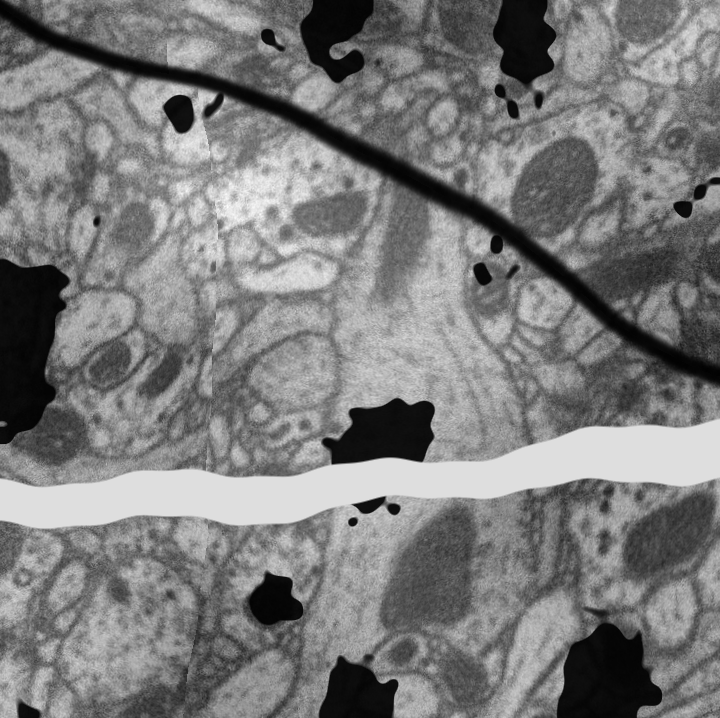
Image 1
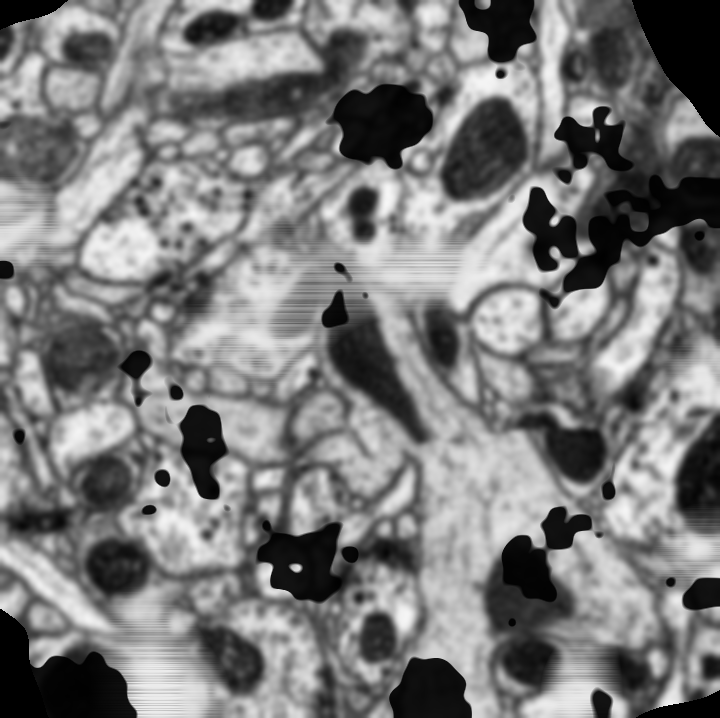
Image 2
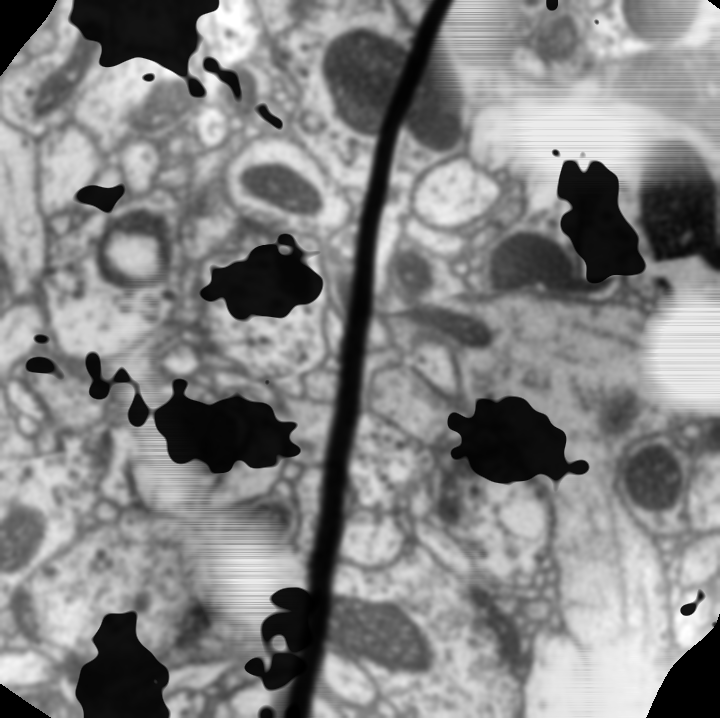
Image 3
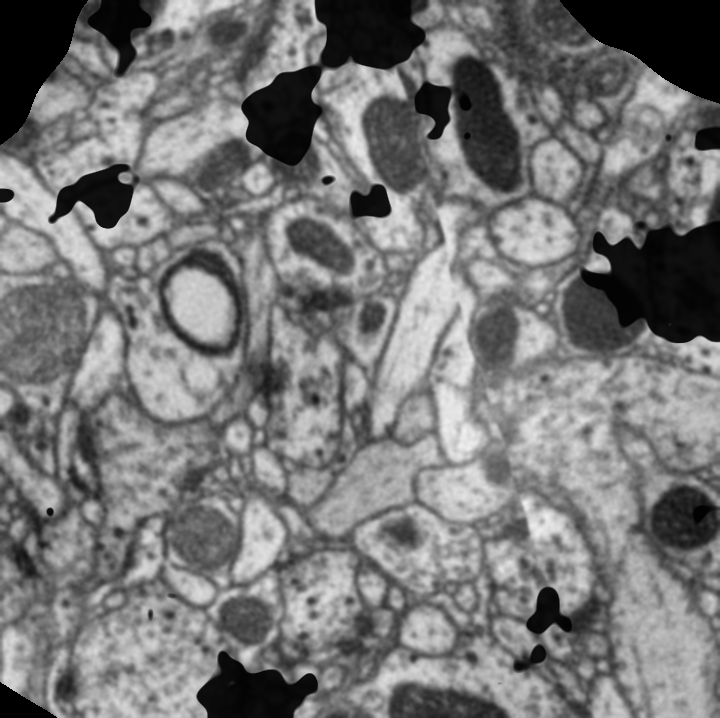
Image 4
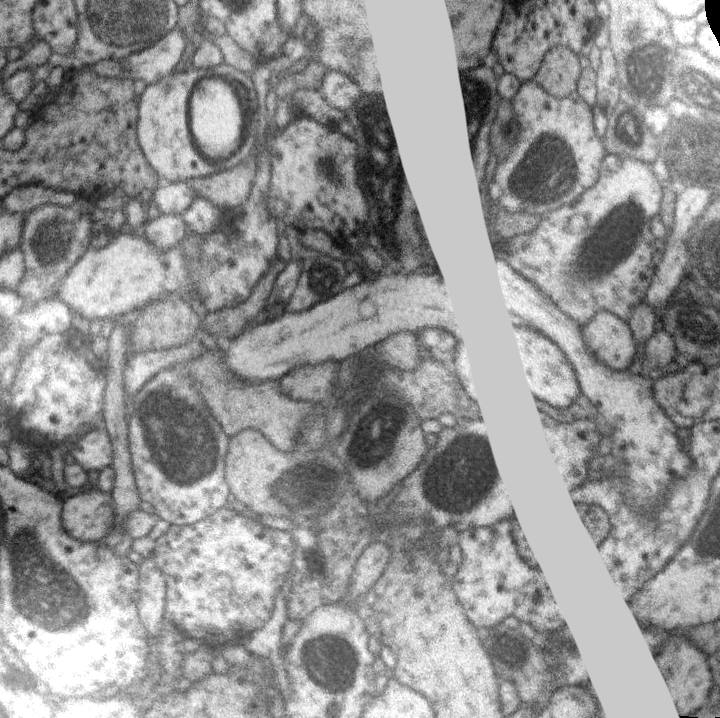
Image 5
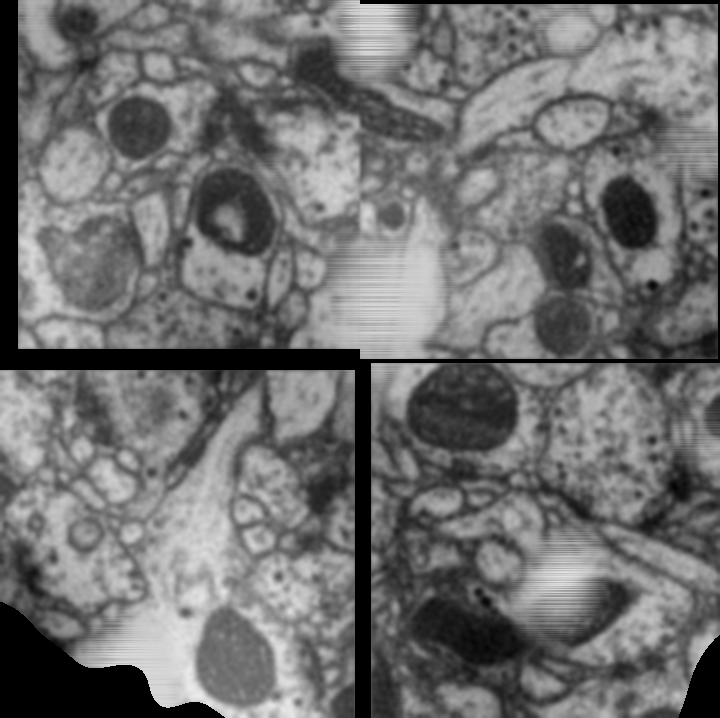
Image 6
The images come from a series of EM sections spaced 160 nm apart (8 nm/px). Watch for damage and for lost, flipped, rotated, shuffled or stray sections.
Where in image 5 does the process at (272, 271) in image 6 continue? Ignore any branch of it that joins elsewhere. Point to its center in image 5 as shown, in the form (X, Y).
(177, 198)

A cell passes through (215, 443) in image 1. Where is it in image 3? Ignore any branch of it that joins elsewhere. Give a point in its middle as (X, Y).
(447, 549)

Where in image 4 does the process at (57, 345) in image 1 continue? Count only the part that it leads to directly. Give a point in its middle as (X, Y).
(265, 532)

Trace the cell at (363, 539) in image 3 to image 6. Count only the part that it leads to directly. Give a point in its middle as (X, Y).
(499, 562)

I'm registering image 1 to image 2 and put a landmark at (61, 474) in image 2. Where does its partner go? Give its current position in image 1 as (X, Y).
(65, 347)

